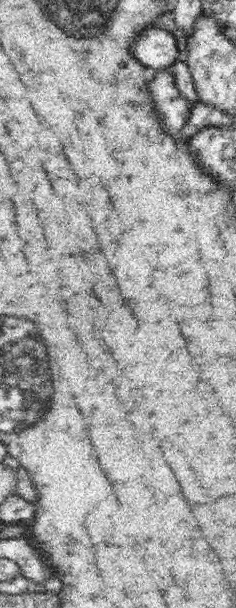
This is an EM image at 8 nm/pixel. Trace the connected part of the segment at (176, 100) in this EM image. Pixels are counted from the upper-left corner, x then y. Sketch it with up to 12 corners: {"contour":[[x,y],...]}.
{"contour":[[177,69],[158,70],[151,92],[171,133],[180,135],[193,103]]}

